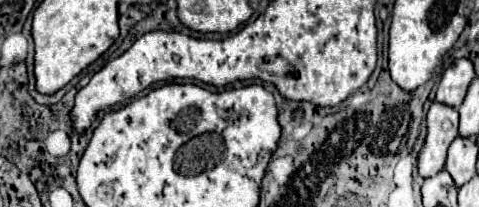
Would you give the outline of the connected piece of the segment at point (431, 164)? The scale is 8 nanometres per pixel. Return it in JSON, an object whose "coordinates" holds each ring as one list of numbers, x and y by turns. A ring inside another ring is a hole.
{"coordinates":[[432,103,426,115,426,141,418,155,420,177,434,177,444,169,444,159,450,143,458,137,458,115,454,107]]}

